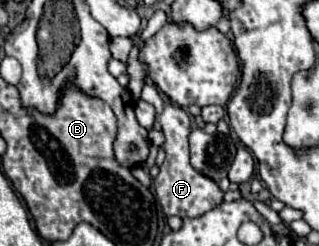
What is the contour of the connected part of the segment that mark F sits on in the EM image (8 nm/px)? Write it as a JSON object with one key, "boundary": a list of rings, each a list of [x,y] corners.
{"boundary":[[[165,100],[163,102],[163,112],[159,114],[159,124],[161,124],[163,134],[165,134],[163,148],[167,152],[167,156],[165,156],[165,162],[159,168],[157,178],[153,180],[157,200],[159,200],[165,216],[199,218],[201,214],[205,214],[205,212],[209,212],[209,210],[213,210],[215,206],[221,204],[223,192],[219,190],[219,186],[211,178],[199,174],[189,162],[189,144],[187,144],[189,130],[191,130],[189,114],[183,108]]]}

